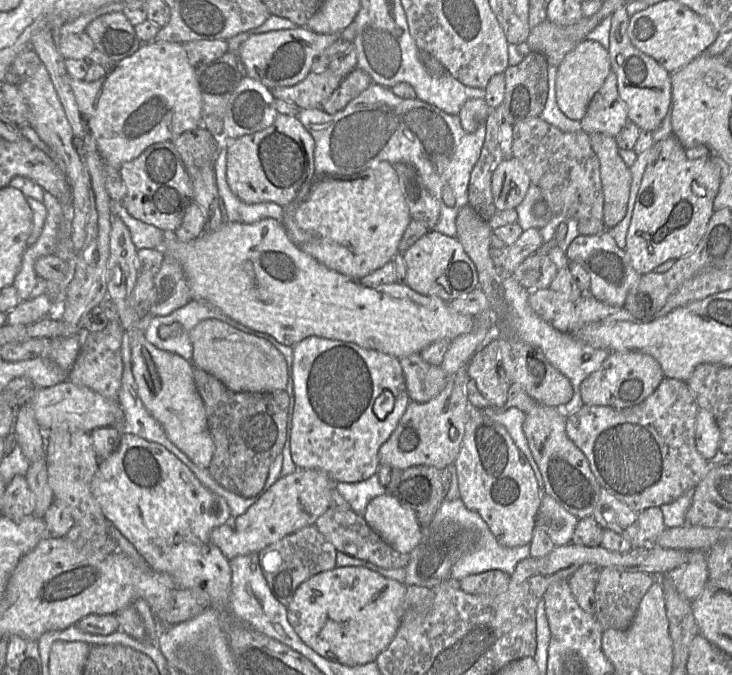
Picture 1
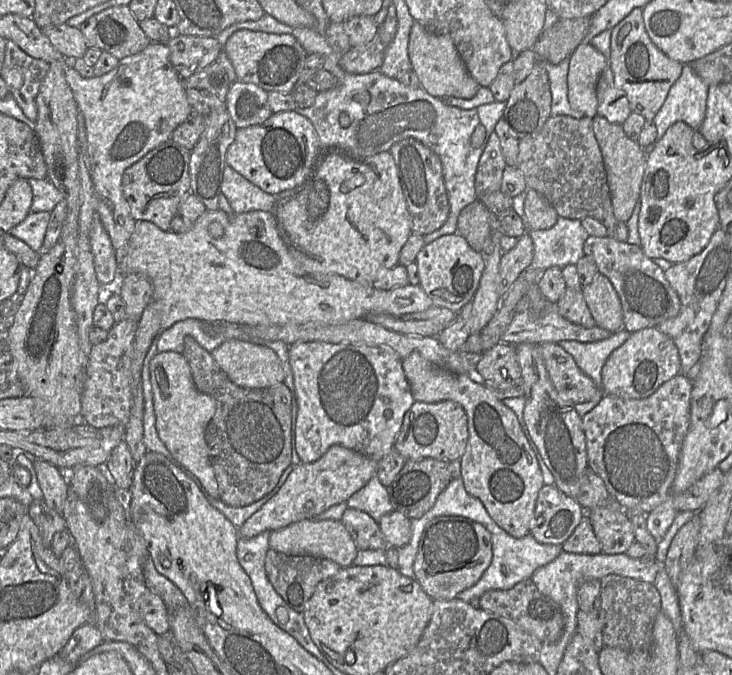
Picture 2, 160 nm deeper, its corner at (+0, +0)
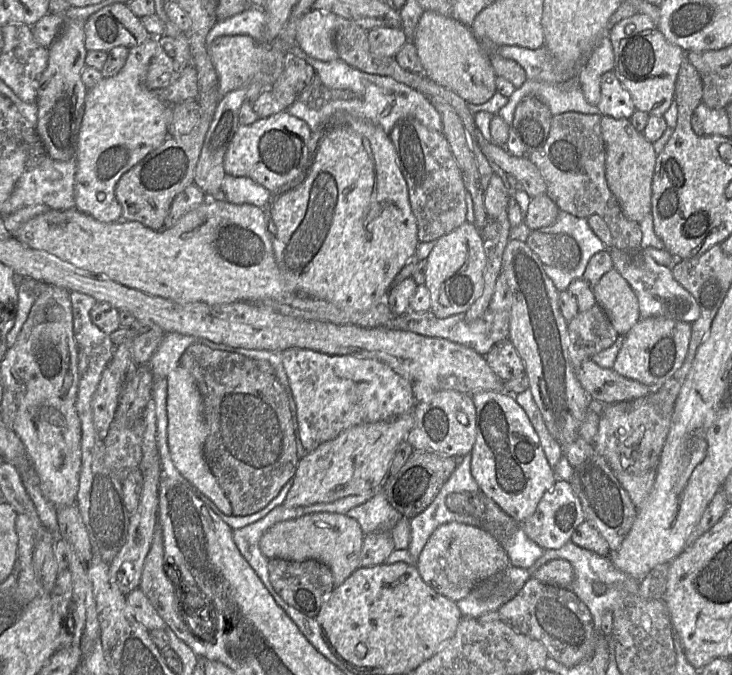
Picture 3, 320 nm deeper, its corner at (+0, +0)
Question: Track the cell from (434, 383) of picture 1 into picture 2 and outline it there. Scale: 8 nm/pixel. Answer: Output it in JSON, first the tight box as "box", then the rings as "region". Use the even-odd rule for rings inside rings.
{"box":[403,352,543,538],"region":[[[413,352],[403,359],[403,370],[415,401],[436,403],[451,400],[460,404],[468,419],[469,438],[465,453],[461,457],[461,475],[465,490],[479,499],[490,517],[506,533],[522,538],[530,533],[543,476],[535,453],[539,453],[530,436],[526,436],[515,412],[499,400],[494,393],[474,375],[460,375],[434,366],[419,353]]]}

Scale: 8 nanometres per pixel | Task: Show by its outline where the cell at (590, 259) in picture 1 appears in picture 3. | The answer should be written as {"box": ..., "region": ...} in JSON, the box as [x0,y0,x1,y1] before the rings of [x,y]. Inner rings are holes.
{"box":[609,247,700,323],"region":[[[611,247],[609,253],[613,268],[629,283],[638,299],[641,318],[667,317],[688,323],[699,318],[700,309],[696,300],[675,280],[671,267],[658,264],[643,249],[625,251]]]}

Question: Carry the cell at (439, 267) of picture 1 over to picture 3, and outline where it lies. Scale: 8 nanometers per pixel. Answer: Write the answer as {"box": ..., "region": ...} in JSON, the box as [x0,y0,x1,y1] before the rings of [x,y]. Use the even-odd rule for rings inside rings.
{"box":[425,221,486,318],"region":[[[465,221],[460,227],[441,236],[428,255],[425,285],[431,297],[431,309],[438,318],[465,313],[482,291],[486,254],[484,241],[474,223]]]}

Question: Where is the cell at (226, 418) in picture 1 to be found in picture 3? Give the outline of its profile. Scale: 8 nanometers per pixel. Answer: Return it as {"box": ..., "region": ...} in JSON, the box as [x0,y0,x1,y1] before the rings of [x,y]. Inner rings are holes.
{"box":[180,343,299,516],"region":[[[198,343],[190,345],[180,359],[180,365],[187,369],[194,377],[203,399],[204,414],[208,425],[208,436],[204,443],[204,456],[212,473],[217,478],[220,487],[223,489],[226,497],[230,501],[233,510],[232,515],[235,516],[251,515],[266,507],[270,501],[279,494],[284,485],[291,478],[294,478],[299,463],[292,414],[290,411],[287,393],[275,374],[265,373],[258,368],[258,360],[261,359],[252,359],[237,353],[213,350],[206,345]]]}

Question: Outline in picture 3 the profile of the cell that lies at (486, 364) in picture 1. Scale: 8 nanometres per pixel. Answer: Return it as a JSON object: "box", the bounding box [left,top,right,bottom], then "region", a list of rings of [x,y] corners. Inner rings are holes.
{"box":[485,338,525,382],"region":[[[509,338],[496,343],[485,357],[492,371],[503,382],[525,371],[524,362]]]}

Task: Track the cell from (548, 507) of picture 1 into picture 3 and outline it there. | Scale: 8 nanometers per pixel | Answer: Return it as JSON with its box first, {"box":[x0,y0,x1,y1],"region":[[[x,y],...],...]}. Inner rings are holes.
{"box":[522,478,585,550],"region":[[[558,478],[552,488],[543,494],[535,512],[522,523],[522,527],[527,537],[544,550],[559,549],[570,541],[572,533],[583,521],[585,516],[581,502],[571,484]]]}

